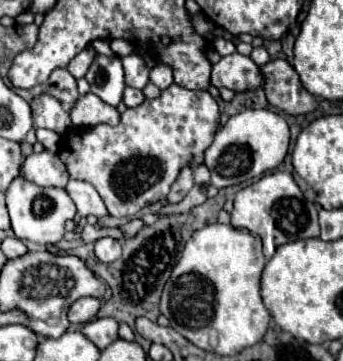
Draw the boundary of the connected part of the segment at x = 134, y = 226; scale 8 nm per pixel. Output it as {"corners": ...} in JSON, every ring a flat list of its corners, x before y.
{"corners":[[131,219,131,221,127,221,125,225,119,225,119,229,123,231,123,237,125,239,131,239,131,237,135,237,141,229,145,227,145,223,143,223,143,219]]}

